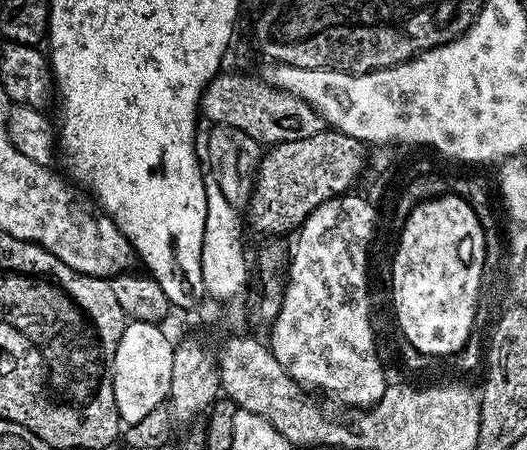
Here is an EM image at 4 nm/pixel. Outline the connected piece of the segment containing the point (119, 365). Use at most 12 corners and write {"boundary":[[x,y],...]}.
{"boundary":[[129,321],[112,365],[114,404],[134,425],[167,403],[174,342]]}

